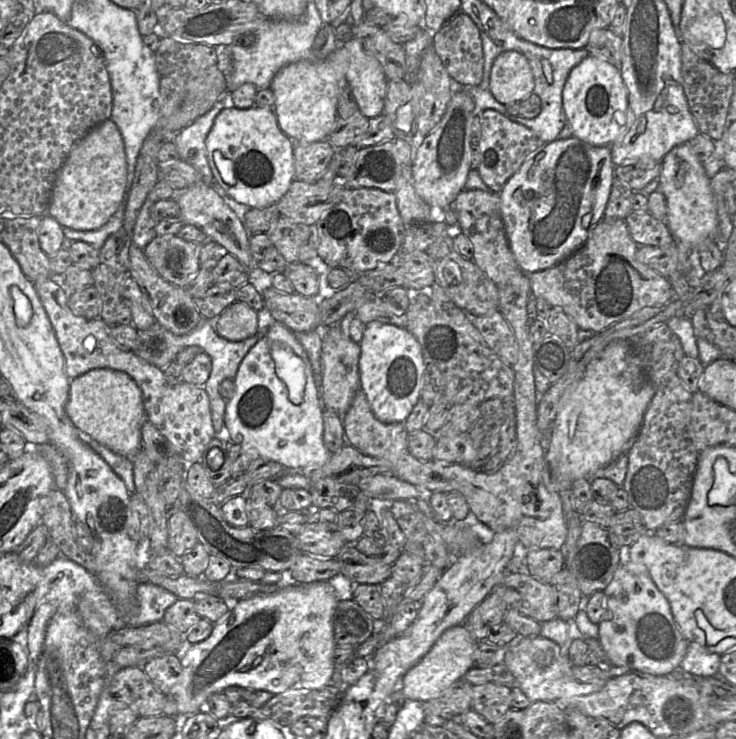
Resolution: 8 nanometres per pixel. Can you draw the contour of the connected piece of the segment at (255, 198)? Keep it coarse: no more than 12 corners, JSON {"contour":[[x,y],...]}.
{"contour":[[226,104],[205,146],[215,181],[250,208],[295,179],[272,108]]}

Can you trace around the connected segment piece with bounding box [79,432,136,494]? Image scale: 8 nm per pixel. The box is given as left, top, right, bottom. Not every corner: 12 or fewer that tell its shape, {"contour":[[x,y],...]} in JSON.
{"contour":[[86,433],[89,445],[123,480],[130,494],[136,492],[133,461]]}

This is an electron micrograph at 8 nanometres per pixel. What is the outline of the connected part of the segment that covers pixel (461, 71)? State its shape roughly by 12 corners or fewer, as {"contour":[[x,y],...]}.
{"contour":[[458,12],[433,33],[433,46],[452,79],[483,78],[479,30]]}

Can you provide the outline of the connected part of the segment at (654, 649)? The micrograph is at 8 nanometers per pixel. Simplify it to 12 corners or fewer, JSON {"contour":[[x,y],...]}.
{"contour":[[620,565],[599,641],[614,668],[667,676],[689,642],[648,575]]}

